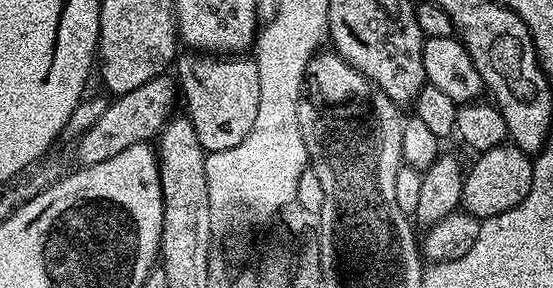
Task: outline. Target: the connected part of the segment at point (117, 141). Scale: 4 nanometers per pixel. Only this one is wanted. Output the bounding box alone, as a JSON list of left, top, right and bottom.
[75,74,177,167]

